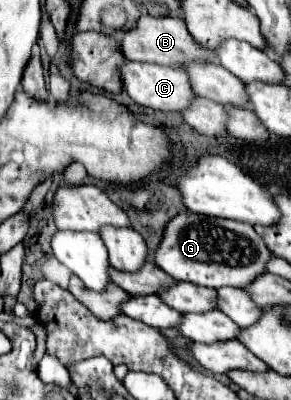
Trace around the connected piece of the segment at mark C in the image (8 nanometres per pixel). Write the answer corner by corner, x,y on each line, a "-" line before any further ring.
127,62
121,66
123,76
123,88
125,92
137,102
139,106
159,110
159,112
183,112
187,106
191,106
195,92
189,84
187,72
181,68
167,68
159,64
143,64
143,62

